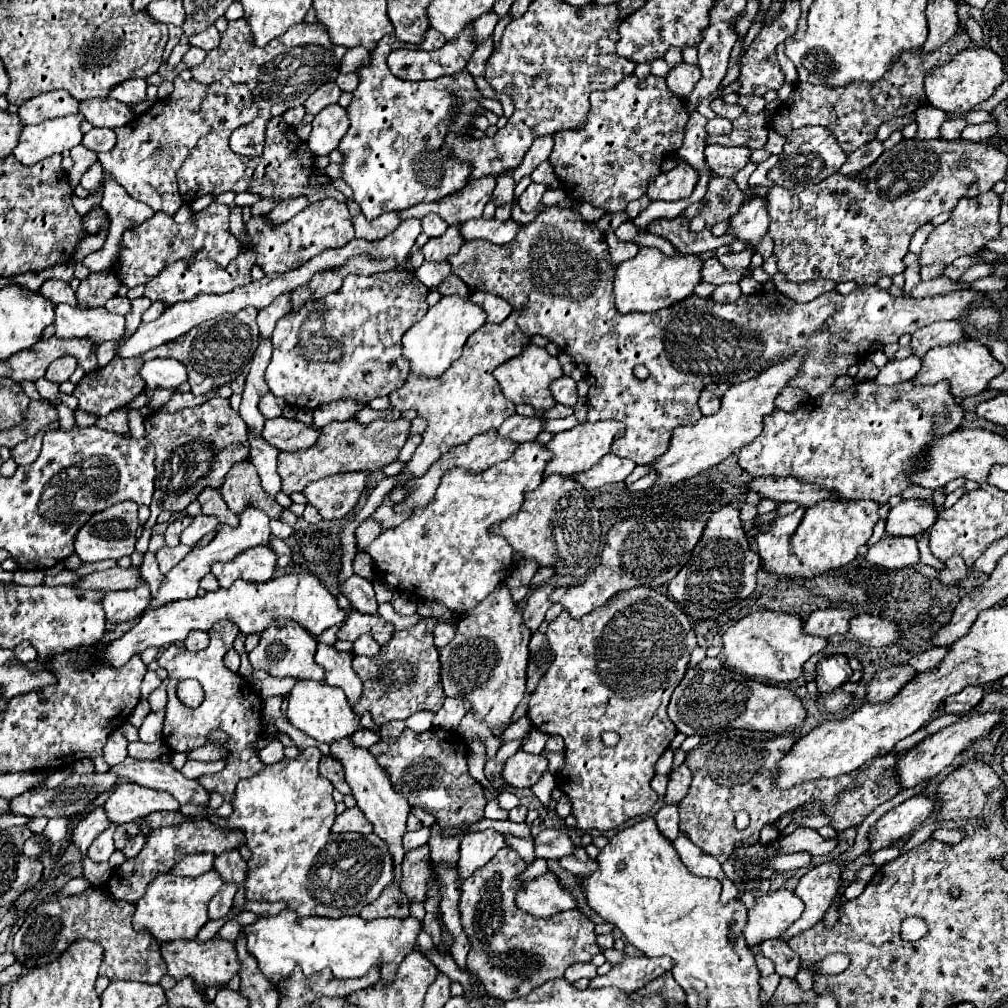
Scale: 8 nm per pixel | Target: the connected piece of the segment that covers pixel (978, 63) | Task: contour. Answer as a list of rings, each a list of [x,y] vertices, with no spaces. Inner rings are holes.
[[[985,47],[965,49],[957,53],[957,57],[953,57],[949,63],[933,67],[925,75],[925,95],[933,107],[945,113],[967,113],[977,103],[985,101],[1001,85],[1003,79],[1005,79],[1005,73],[997,53]]]

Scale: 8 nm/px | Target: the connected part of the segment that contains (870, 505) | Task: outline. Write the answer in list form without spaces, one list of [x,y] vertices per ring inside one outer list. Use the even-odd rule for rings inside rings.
[[[821,501],[805,509],[799,527],[789,535],[785,533],[785,517],[777,517],[771,531],[755,537],[761,567],[779,579],[811,579],[831,569],[845,567],[857,557],[859,549],[867,545],[873,525],[879,521],[877,509],[879,503],[875,501]]]

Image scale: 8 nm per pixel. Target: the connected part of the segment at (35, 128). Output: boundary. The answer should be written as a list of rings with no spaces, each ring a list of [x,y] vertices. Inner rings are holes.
[[[73,113],[61,119],[47,119],[43,123],[25,127],[21,129],[19,143],[11,155],[23,165],[35,165],[37,161],[55,153],[73,149],[83,139],[83,133],[79,131],[81,121],[81,113]]]

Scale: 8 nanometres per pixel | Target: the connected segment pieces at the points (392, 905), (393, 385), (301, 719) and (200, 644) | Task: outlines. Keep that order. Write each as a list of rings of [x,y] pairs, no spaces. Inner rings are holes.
[[[393,883],[393,885],[385,887],[385,893],[381,893],[381,897],[377,901],[365,905],[365,909],[361,909],[359,915],[367,921],[379,919],[379,917],[405,919],[405,917],[409,917],[409,899],[401,891],[401,887],[397,883]]]
[[[387,271],[375,275],[347,275],[341,289],[311,301],[277,321],[271,335],[273,357],[265,373],[269,391],[275,397],[285,399],[295,409],[317,409],[337,399],[371,401],[375,397],[389,395],[399,389],[409,377],[409,361],[403,357],[401,339],[409,327],[423,319],[429,305],[425,301],[429,289],[417,281],[413,271]]]
[[[299,681],[293,687],[293,691],[289,695],[289,709],[287,709],[285,717],[291,725],[295,725],[305,735],[313,737],[319,743],[329,743],[329,745],[333,741],[351,737],[355,731],[361,729],[359,717],[355,713],[351,715],[351,707],[347,703],[345,693],[341,693],[341,689],[333,689],[329,685],[317,685],[313,681]]]
[[[193,631],[185,639],[185,647],[189,651],[199,651],[199,649],[205,649],[207,645],[209,645],[209,635],[205,631]]]

